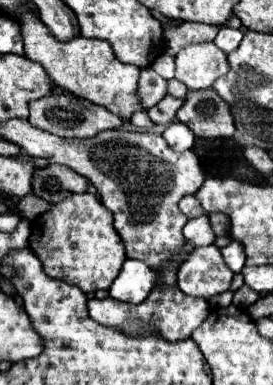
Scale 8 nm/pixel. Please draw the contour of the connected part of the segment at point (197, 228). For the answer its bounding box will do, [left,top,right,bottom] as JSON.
[184,216,216,246]

